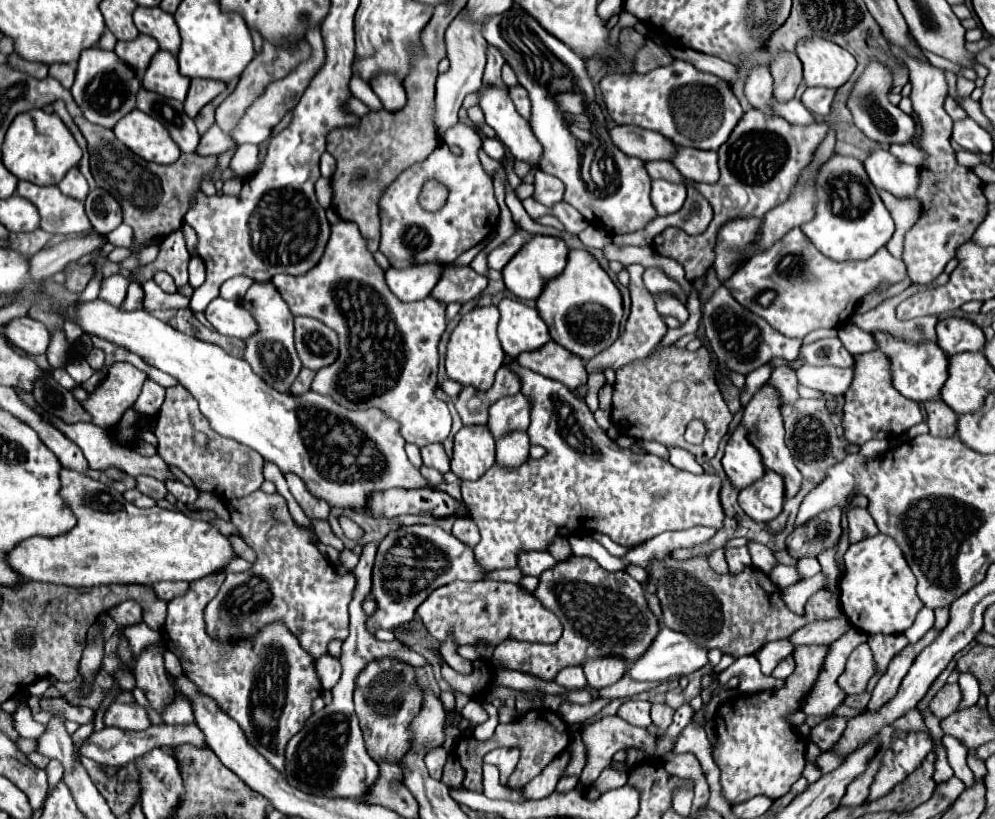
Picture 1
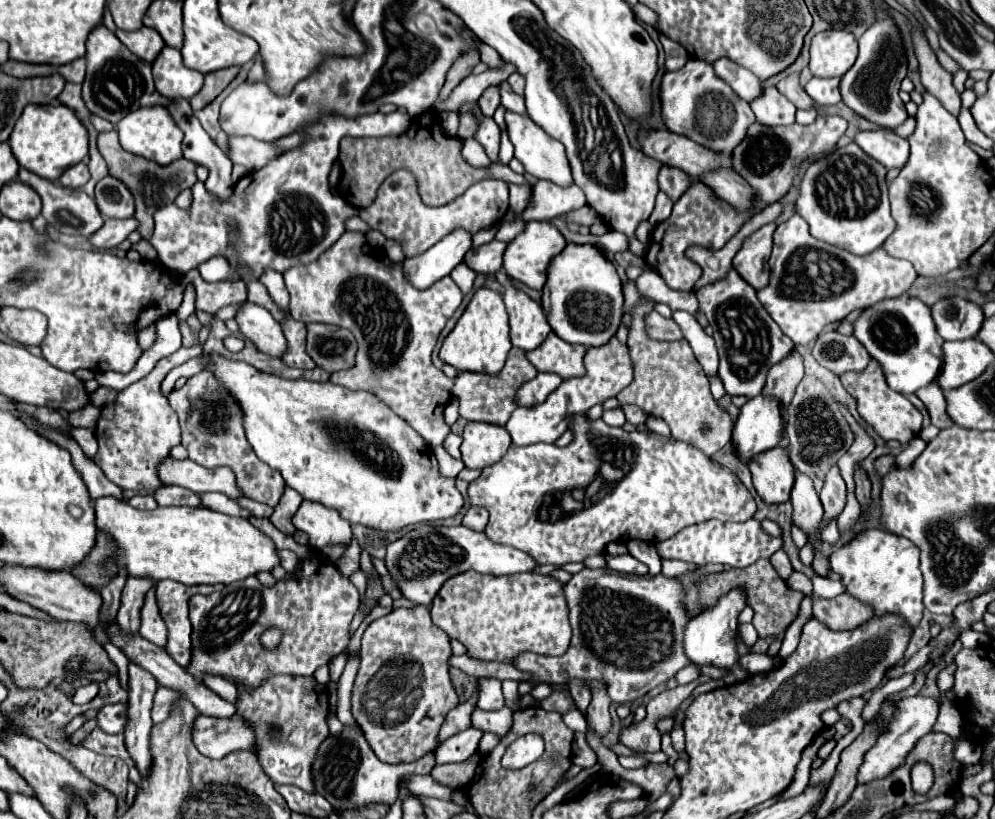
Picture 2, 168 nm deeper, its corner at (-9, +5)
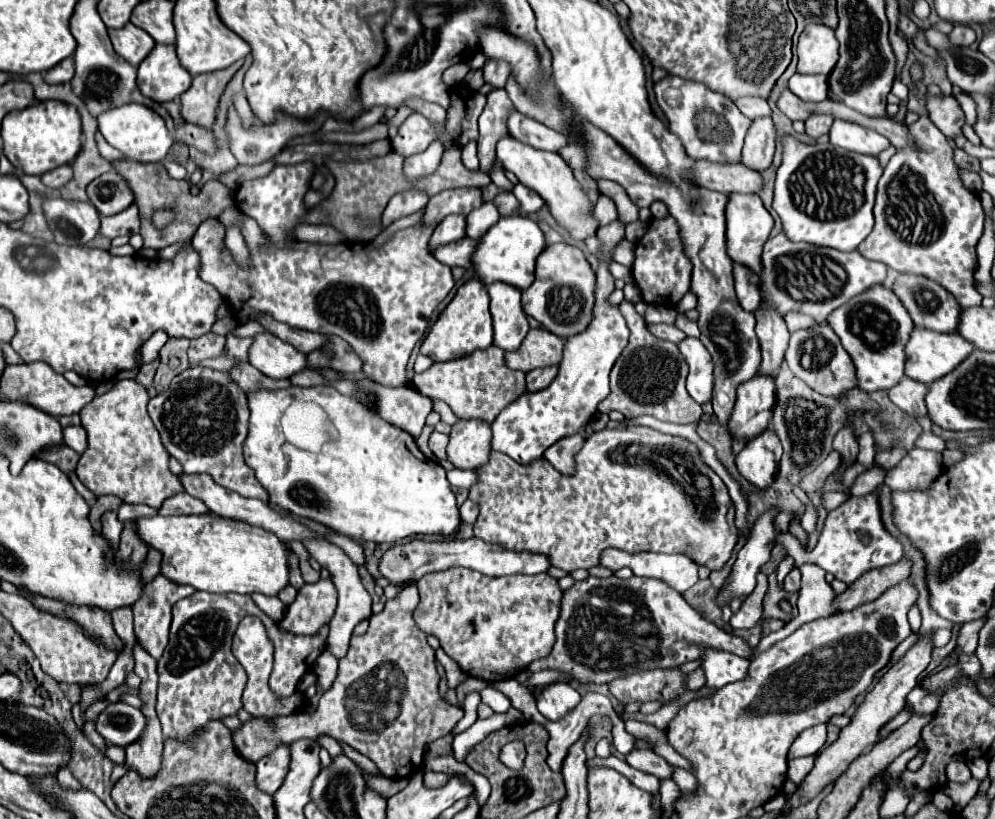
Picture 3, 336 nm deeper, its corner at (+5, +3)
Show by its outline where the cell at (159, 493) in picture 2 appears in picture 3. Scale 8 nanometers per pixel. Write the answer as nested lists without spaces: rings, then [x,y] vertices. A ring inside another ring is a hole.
[[[178,493],[164,501],[164,505],[158,509],[160,515],[204,515],[210,513],[210,509],[204,505],[202,499],[190,497],[188,493]]]

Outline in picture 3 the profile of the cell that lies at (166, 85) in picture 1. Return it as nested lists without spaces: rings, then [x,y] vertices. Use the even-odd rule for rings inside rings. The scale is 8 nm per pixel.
[[[156,45],[150,55],[138,65],[138,87],[140,91],[162,103],[182,95],[192,83],[190,73],[182,69],[174,45]]]

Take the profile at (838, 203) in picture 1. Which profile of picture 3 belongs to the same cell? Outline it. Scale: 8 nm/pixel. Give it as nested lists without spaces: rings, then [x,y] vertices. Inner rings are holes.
[[[782,135],[780,141],[782,141],[782,165],[776,171],[776,189],[772,207],[782,219],[782,231],[786,233],[786,237],[790,237],[790,241],[804,241],[820,247],[832,247],[838,251],[854,251],[874,227],[872,207],[876,197],[876,185],[882,175],[878,157],[850,153],[830,143],[808,145],[794,139],[792,135]]]

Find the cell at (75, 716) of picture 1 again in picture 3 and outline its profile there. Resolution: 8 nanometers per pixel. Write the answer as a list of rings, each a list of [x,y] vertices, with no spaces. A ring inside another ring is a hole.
[[[122,701],[112,703],[100,717],[96,719],[98,733],[112,745],[124,747],[138,741],[138,735],[146,729],[146,715]]]

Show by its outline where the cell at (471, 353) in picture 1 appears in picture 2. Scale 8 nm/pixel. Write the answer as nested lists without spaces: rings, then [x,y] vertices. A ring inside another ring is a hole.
[[[482,287],[474,293],[470,305],[458,319],[456,327],[446,335],[440,349],[440,359],[456,367],[458,371],[482,371],[488,375],[496,375],[502,371],[510,349],[512,345],[508,337],[508,313],[502,295]]]

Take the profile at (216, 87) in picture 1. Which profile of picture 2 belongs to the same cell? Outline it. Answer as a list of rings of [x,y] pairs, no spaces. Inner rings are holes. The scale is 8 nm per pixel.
[[[228,67],[224,71],[212,71],[212,73],[204,75],[202,89],[190,99],[192,109],[200,111],[208,103],[212,103],[226,89],[226,85],[236,77],[236,73],[238,73],[238,67]]]

